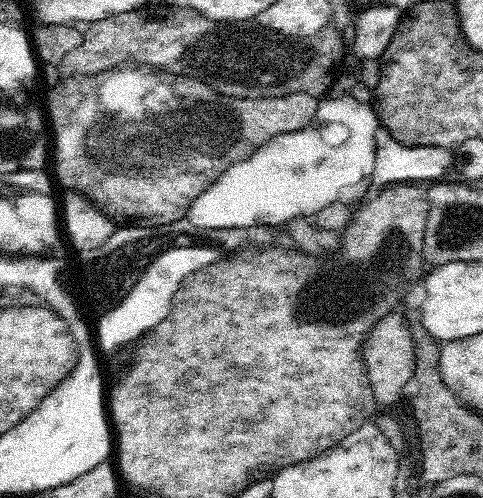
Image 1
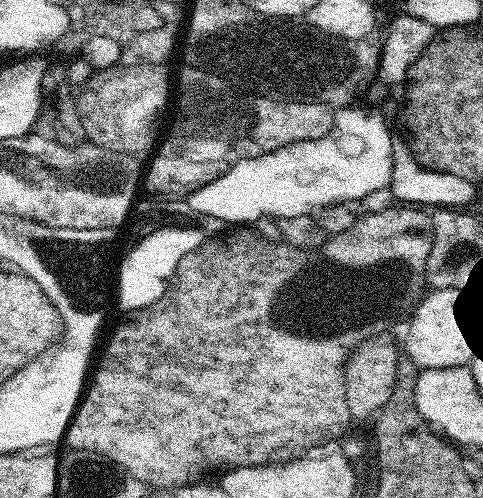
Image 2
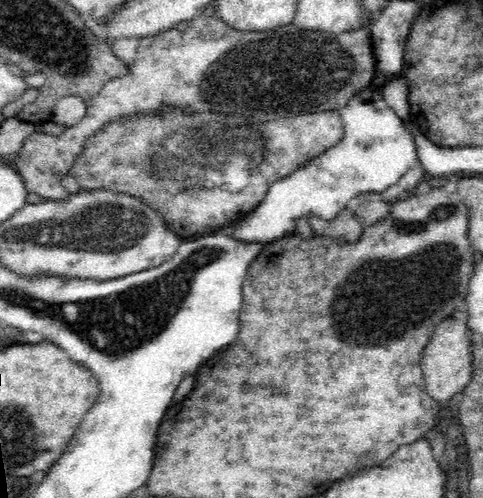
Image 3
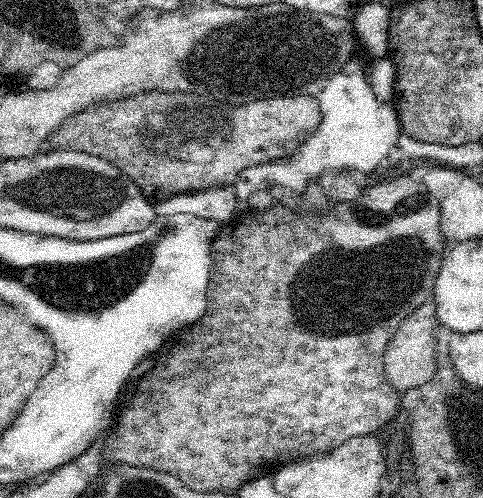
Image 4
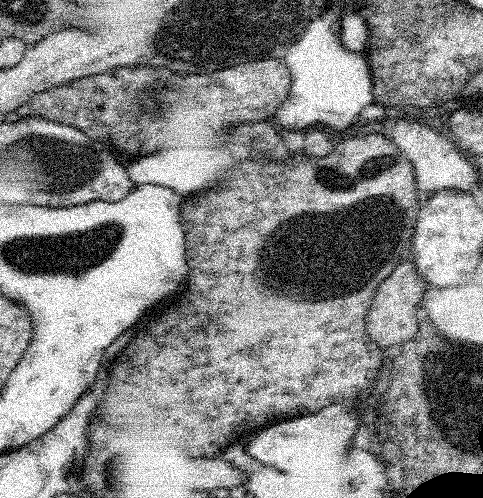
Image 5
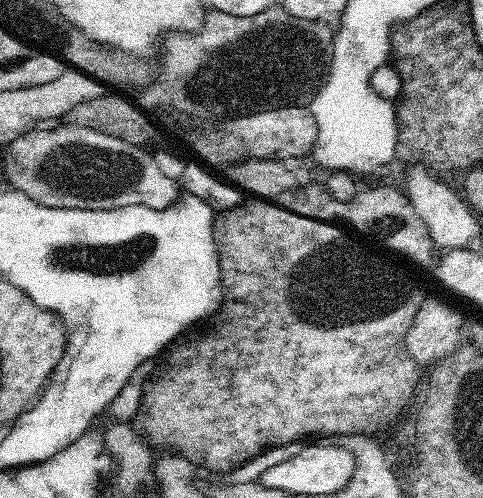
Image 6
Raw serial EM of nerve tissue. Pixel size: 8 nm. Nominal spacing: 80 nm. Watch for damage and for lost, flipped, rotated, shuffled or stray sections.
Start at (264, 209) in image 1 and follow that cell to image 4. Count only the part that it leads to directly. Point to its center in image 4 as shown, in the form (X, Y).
(356, 133)

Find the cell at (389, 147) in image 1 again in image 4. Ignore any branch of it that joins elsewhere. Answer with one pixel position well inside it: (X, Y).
(473, 154)

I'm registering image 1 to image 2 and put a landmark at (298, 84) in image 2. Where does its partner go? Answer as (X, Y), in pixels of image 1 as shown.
(267, 81)

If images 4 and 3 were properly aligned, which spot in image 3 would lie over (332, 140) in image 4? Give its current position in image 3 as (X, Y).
(357, 153)

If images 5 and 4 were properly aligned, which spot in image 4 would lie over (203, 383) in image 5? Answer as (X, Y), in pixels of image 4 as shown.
(224, 415)

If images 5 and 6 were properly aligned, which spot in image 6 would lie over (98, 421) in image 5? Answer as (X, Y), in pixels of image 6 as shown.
(123, 440)

